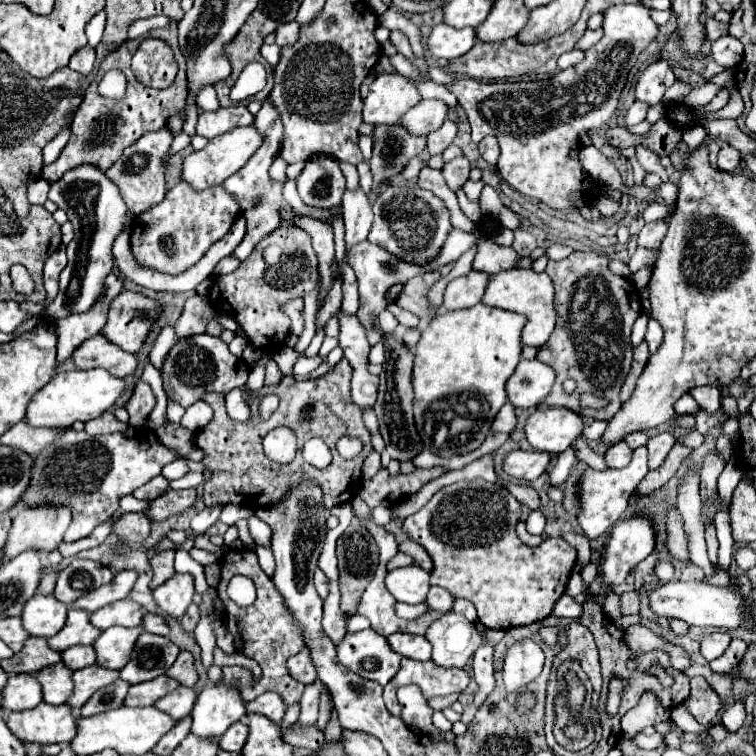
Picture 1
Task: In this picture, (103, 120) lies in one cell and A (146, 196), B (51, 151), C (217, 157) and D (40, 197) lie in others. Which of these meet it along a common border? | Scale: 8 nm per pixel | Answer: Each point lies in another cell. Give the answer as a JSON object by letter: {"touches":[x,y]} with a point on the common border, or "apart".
{"A":{"touches":[132,144]},"B":{"touches":[62,149]},"C":"apart","D":{"touches":[44,179]}}

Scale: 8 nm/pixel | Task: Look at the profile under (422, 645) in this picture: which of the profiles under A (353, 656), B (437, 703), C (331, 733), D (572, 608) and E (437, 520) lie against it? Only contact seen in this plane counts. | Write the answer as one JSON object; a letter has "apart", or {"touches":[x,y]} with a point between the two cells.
{"A":{"touches":[392,648]},"B":"apart","C":"apart","D":"apart","E":"apart"}

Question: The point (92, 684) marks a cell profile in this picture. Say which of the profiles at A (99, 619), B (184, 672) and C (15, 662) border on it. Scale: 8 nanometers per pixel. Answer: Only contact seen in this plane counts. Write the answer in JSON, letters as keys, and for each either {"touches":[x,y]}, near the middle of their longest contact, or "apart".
{"A":"apart","B":"apart","C":"apart"}

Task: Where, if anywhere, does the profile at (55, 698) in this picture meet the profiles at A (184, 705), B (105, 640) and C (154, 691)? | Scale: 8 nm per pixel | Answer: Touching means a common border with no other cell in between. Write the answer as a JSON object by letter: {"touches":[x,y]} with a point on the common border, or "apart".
{"A":"apart","B":"apart","C":"apart"}

